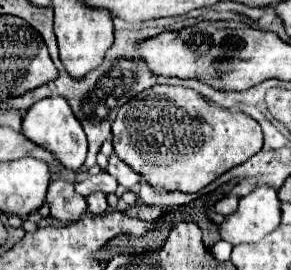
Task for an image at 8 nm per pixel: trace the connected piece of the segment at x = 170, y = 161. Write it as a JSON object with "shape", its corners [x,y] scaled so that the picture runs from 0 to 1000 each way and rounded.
{"shape":[[[522,319],[440,370],[385,459],[385,504],[399,578],[515,689],[577,711],[687,711],[900,548],[900,474],[873,437],[735,393],[632,319]]]}

